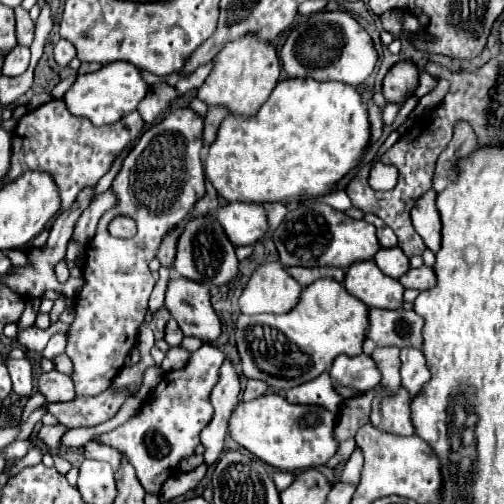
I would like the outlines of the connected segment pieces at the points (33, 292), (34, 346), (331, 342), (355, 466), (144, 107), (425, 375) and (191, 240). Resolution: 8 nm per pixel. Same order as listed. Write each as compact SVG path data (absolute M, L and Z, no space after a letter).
M87 187L87 191L83 191L83 195L79 195L79 199L75 199L75 203L71 205L71 209L67 209L67 211L63 211L63 213L57 215L57 219L55 219L55 223L53 223L53 227L51 227L51 235L49 235L47 245L45 245L43 249L33 249L33 251L31 251L31 255L29 255L29 259L31 259L31 263L33 263L31 267L19 267L19 271L15 271L13 275L9 275L9 277L3 275L1 281L5 281L11 289L15 289L17 293L21 293L21 295L25 295L25 297L41 297L45 291L54 290L64 293L67 297L75 298L84 285L85 281L83 277L70 277L68 284L61 284L57 281L55 273L53 273L53 267L55 267L57 261L61 261L61 259L65 257L67 243L69 243L69 239L71 239L71 231L73 231L73 227L75 227L79 215L83 213L83 207L87 207L87 203L91 203L91 197L93 197L93 195L95 195L95 187Z
M57 321L48 329L41 330L35 325L23 330L17 338L18 344L25 349L41 354L45 349L49 339L58 332L66 333L69 325L62 321Z
M317 279L315 283L303 289L299 305L285 315L241 315L237 319L235 341L241 355L243 375L249 379L265 381L269 387L275 387L275 391L289 391L291 387L319 377L321 373L329 371L335 357L355 357L363 353L363 339L367 337L369 327L367 311L367 305L359 303L359 299L349 295L341 283L333 279Z
M355 449L355 453L351 455L349 463L345 465L345 469L343 469L339 481L351 483L351 485L357 487L357 485L359 485L359 479L361 479L361 465L363 465L363 455L361 455L359 449Z
M159 85L159 87L151 87L147 97L139 103L137 111L143 115L143 121L147 125L153 125L161 119L161 113L169 109L169 103L175 99L177 91L175 87L167 87L167 85Z
M401 349L401 379L409 397L415 399L425 383L431 379L431 371L425 365L425 357L419 349Z
M209 215L209 217L191 219L185 223L183 233L179 237L177 257L175 257L173 267L181 277L201 281L205 285L225 285L237 275L239 259L235 255L235 247L223 233L221 225L215 221L213 215Z

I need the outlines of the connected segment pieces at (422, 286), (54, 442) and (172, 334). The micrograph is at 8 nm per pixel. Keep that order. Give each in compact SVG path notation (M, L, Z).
M423 265L419 269L409 269L399 281L401 281L403 287L407 287L407 289L419 289L419 291L435 287L435 283L437 283L433 269L427 267L427 265Z
M43 425L43 427L37 431L35 439L41 441L43 445L47 445L49 449L53 449L53 447L59 445L59 441L61 441L61 437L63 437L65 431L67 431L67 427L63 427L63 425L55 425L55 427Z
M169 319L167 327L165 327L165 341L167 345L179 345L183 339L183 333L179 331L179 325L175 323L175 319Z

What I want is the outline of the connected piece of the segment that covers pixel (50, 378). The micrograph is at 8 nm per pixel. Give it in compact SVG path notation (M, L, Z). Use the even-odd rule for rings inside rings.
M59 371L41 373L37 379L37 389L43 393L45 401L49 401L49 403L75 399L75 387L73 387L69 375L63 375Z

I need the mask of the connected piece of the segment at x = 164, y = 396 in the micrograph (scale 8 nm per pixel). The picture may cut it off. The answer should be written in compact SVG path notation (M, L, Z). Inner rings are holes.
M205 343L191 355L183 369L163 375L153 395L143 401L141 409L127 423L99 437L103 443L127 455L147 493L159 493L161 485L175 471L177 463L193 455L195 447L199 445L199 431L207 421L211 421L213 415L209 393L217 383L223 359L225 355L215 343Z

